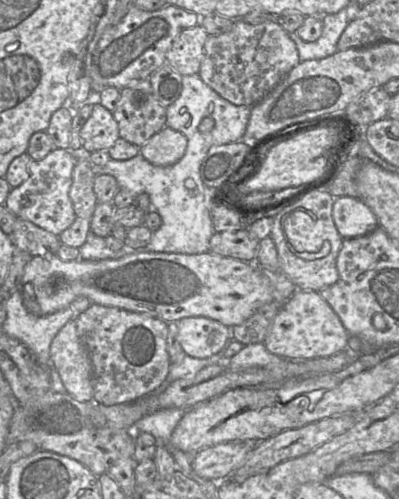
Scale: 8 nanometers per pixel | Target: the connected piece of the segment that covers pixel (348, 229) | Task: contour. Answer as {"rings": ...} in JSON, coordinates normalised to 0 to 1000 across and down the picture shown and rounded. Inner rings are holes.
{"rings":[[[895,395],[840,397],[832,435],[860,479],[917,471],[950,455],[942,431]]]}

